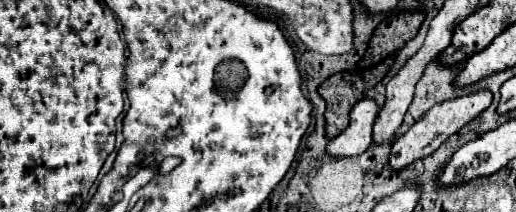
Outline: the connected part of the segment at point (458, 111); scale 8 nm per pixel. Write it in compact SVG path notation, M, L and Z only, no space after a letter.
M478 91L474 95L466 95L466 97L458 97L446 103L440 103L436 107L432 107L422 119L418 119L416 125L412 125L404 135L396 137L396 141L392 143L390 149L390 157L388 157L388 165L398 171L408 167L410 163L414 163L418 157L424 159L428 155L432 155L450 135L458 133L466 123L470 123L474 117L478 117L484 109L488 109L492 103L492 93L490 91Z

